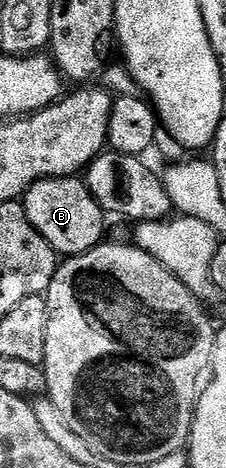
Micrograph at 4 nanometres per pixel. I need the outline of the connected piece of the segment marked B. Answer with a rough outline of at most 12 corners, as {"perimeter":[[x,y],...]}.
{"perimeter":[[47,177],[22,204],[61,258],[101,244],[106,214],[76,177]]}

